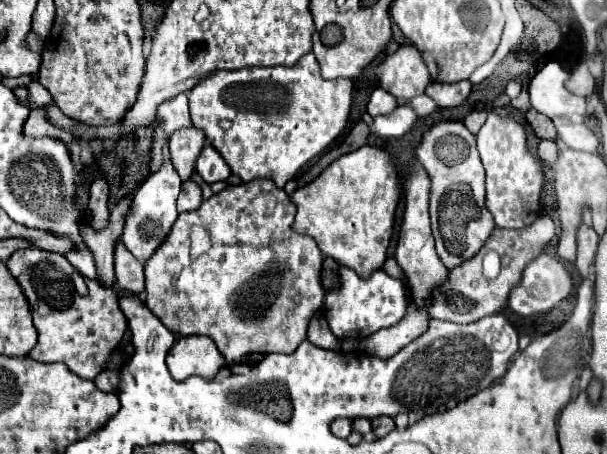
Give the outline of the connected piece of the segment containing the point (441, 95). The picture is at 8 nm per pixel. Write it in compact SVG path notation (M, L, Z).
M432 81L428 87L428 95L434 99L438 107L456 107L460 105L472 89L470 81L458 81L458 83L436 83Z

